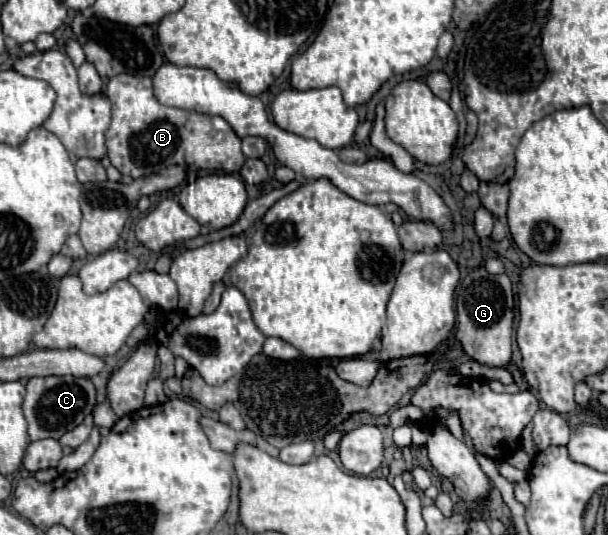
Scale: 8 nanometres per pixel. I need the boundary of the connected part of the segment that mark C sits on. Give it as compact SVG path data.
M48 376L48 378L30 378L26 384L26 396L22 402L24 418L28 422L30 442L54 438L60 440L64 432L70 432L94 410L96 406L96 390L88 378L76 380L72 376Z

